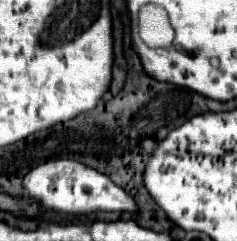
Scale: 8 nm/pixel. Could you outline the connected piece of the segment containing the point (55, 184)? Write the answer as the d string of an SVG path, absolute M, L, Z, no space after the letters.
M47 160L45 164L37 164L23 176L23 190L29 198L37 200L41 208L47 210L63 210L69 214L89 214L97 210L109 212L137 212L133 198L111 182L109 176L97 172L75 160Z

